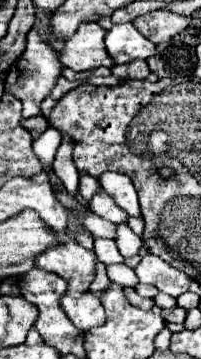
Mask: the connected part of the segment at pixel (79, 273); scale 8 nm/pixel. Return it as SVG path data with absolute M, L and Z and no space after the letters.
M72 239L46 249L36 259L36 267L62 277L68 283L68 295L84 295L96 277L96 253L84 249Z

